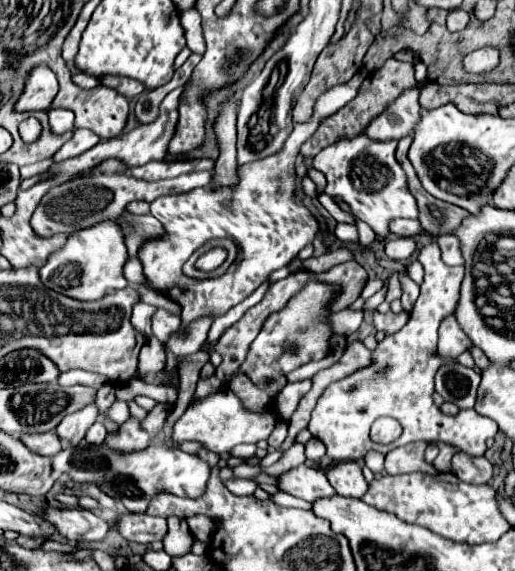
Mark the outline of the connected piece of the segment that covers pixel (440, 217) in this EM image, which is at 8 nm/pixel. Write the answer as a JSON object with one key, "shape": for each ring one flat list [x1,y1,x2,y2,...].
{"shape":[[402,137,398,141,398,149,396,149,396,159,398,163,402,165,402,169,406,171,408,175,408,187,412,191,412,195,416,197,418,201,418,209,420,209,420,223,426,231,434,233,434,235,446,235,450,231,454,231,460,221,470,215,466,213,464,209,456,207,456,205,450,205,450,203,444,203,444,201,438,201,434,199,430,193,424,191,424,187,420,185,420,179,416,177,416,171,412,167,412,163,408,161,406,153,408,153,408,147,412,143,412,137]]}

